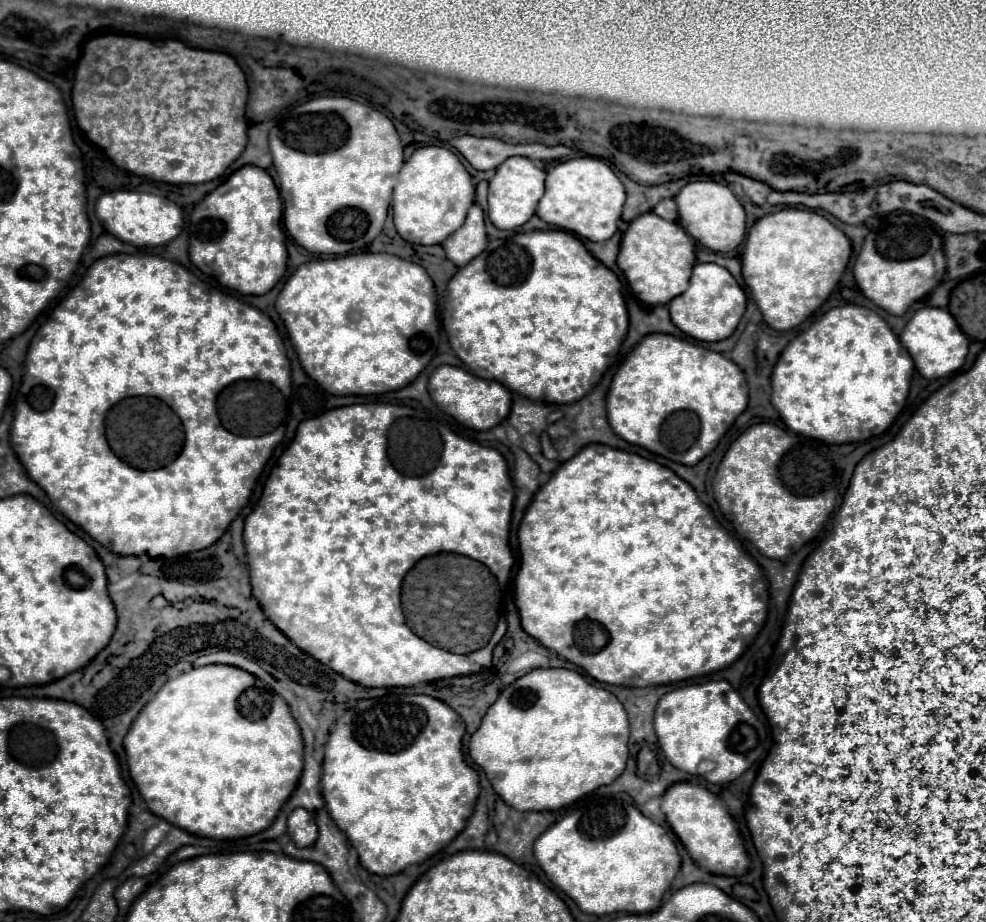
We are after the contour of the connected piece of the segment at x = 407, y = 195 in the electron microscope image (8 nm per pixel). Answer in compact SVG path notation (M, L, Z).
M437 145L422 146L397 175L393 191L393 223L397 233L417 245L439 245L451 231L459 229L469 207L475 203L475 185L459 157Z

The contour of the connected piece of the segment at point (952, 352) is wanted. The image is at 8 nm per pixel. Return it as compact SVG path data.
M939 307L919 309L911 317L911 321L905 325L899 341L903 343L903 347L913 357L915 369L927 379L939 379L939 377L945 377L945 375L961 369L961 365L967 357L967 349L969 349L969 339L959 329L953 315L947 309L939 309Z

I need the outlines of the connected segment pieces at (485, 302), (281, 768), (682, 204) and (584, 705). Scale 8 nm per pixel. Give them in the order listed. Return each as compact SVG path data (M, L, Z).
M531 231L531 233L515 233L509 239L491 239L487 249L469 261L465 267L461 267L447 285L447 303L443 311L443 329L449 337L449 343L457 357L469 367L473 375L479 375L481 379L493 379L499 381L509 391L515 391L519 395L525 395L533 401L543 403L573 403L585 397L619 358L619 347L627 335L627 309L622 293L619 293L619 279L617 275L607 269L601 261L597 261L583 243L565 231Z
M205 665L169 679L125 735L129 775L149 809L193 835L239 839L267 829L303 771L303 737L287 703L255 675L231 665Z
M715 181L689 183L679 191L675 203L679 209L679 223L683 225L683 229L707 249L729 253L741 245L745 237L745 209L727 185Z
M533 669L527 675L519 677L515 683L511 683L509 687L505 687L501 691L499 699L487 709L487 713L485 713L479 729L471 735L469 755L487 773L487 779L491 781L495 793L501 795L505 799L505 803L511 805L513 809L517 809L517 811L545 811L545 809L553 811L553 809L561 809L561 807L565 807L565 805L581 799L583 795L595 791L601 785L613 783L623 773L623 769L625 769L625 761L627 761L627 755L629 755L627 745L629 745L629 721L627 721L627 713L625 713L623 705L619 703L619 699L613 693L587 683L581 673L571 671L571 669Z

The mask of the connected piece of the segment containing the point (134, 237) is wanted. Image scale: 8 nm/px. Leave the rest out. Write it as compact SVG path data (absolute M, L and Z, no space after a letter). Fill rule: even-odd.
M109 191L97 199L95 213L97 213L97 219L103 223L103 227L111 235L135 247L165 245L171 239L175 239L183 227L181 209L173 201L153 193L141 193L141 191Z

